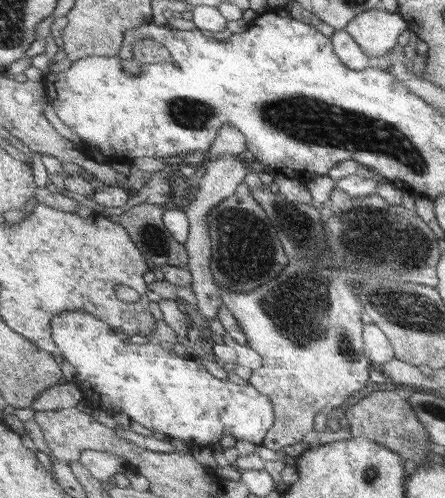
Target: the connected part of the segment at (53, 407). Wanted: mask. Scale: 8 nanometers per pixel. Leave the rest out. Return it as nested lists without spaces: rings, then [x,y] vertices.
[[[66,382],[55,385],[41,393],[32,408],[35,411],[58,411],[79,407],[81,401],[85,400],[83,390],[76,382]]]

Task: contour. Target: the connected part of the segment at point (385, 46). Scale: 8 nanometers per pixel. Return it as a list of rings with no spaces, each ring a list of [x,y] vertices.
[[[377,7],[356,17],[346,31],[363,48],[367,56],[387,56],[397,46],[399,36],[408,30],[409,24],[398,13],[389,13]]]

